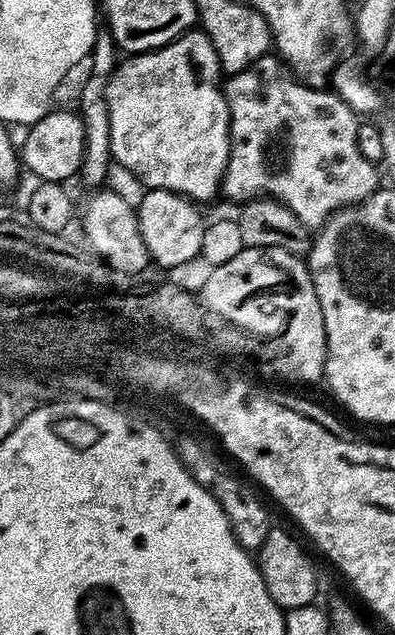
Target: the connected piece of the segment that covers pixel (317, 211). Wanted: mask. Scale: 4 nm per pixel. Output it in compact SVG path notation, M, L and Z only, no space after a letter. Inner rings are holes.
M266 56L228 79L231 145L220 193L226 194L236 204L244 204L258 196L276 198L291 208L304 226L320 228L336 210L354 206L378 189L378 167L359 152L359 118L340 93L317 90L293 77L294 71L284 61Z

